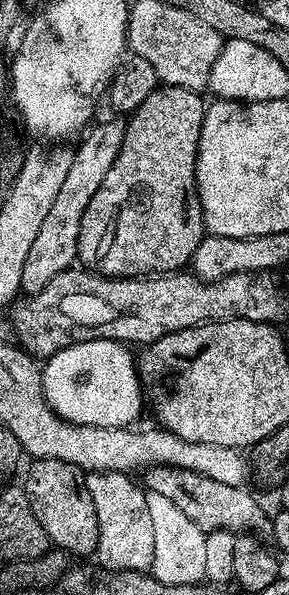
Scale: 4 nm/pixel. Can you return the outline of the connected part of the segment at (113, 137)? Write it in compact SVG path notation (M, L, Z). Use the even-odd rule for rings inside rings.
M123 121L98 122L79 139L80 147L75 147L70 172L66 172L66 181L62 183L62 189L54 199L50 213L46 215L42 229L38 231L38 236L34 240L34 245L30 247L30 256L26 256L26 268L22 268L20 285L25 295L42 292L42 288L50 284L54 276L69 269L77 261L78 228L82 224L82 212L86 212L86 204L90 204L94 192L98 192L102 180L106 180L106 172L110 172L110 164L114 164L124 139Z

